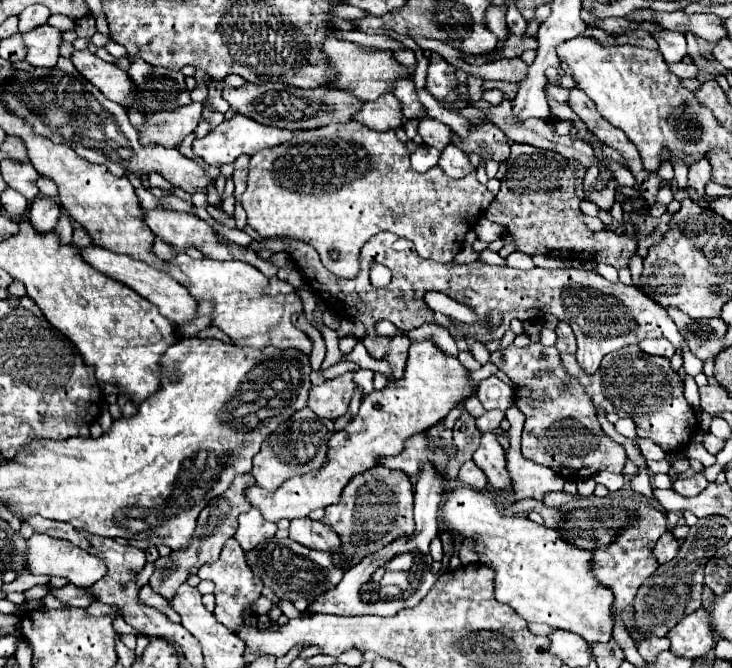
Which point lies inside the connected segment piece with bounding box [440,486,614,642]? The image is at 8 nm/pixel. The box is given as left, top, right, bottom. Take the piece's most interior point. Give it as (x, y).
(545, 579)

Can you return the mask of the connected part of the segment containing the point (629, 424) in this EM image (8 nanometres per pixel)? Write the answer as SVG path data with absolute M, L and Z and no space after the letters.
M620 418L616 424L616 432L626 436L626 438L634 438L636 436L636 430L634 430L634 422L630 418Z

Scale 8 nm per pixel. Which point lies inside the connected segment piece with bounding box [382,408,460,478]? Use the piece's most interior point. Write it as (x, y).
(435, 445)

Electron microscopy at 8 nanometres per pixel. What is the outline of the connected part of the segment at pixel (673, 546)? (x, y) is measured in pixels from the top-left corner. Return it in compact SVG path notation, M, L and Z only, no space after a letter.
M670 532L662 534L662 536L658 538L656 546L654 546L654 556L656 556L656 560L658 560L660 564L664 564L664 562L670 562L676 554L678 554L678 540L676 540Z

